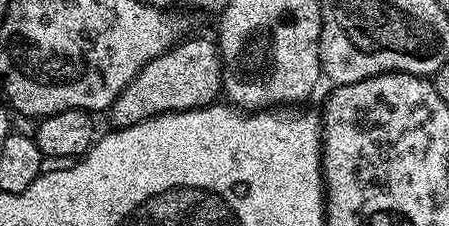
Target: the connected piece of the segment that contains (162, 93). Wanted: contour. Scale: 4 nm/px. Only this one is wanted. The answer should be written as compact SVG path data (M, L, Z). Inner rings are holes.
M185 37L176 43L172 49L162 56L150 60L140 69L140 75L130 84L126 84L124 91L114 100L110 111L111 125L119 128L133 126L142 120L150 120L159 114L173 114L179 110L196 110L200 106L213 105L221 97L224 88L224 62L220 58L220 47L208 38Z

